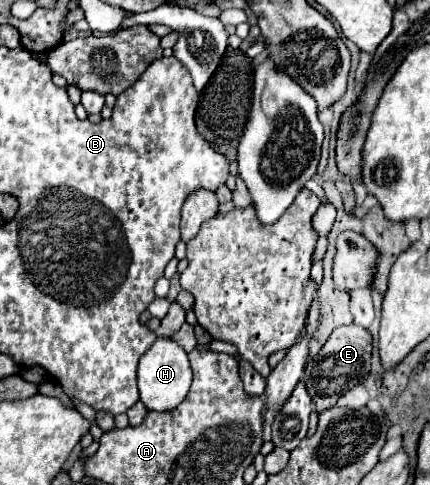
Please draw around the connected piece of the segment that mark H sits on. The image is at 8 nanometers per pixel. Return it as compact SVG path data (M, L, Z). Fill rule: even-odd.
M157 338L145 356L139 360L137 370L137 386L139 400L151 412L169 412L181 404L191 386L191 366L187 360L187 352L171 338Z

